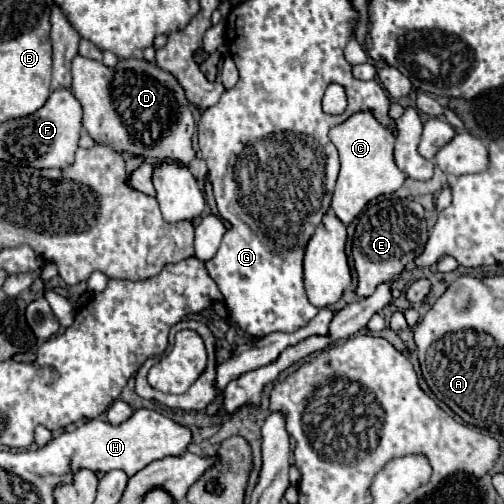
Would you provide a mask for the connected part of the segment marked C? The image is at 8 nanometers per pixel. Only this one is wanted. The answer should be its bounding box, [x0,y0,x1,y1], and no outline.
[330,112,406,224]

